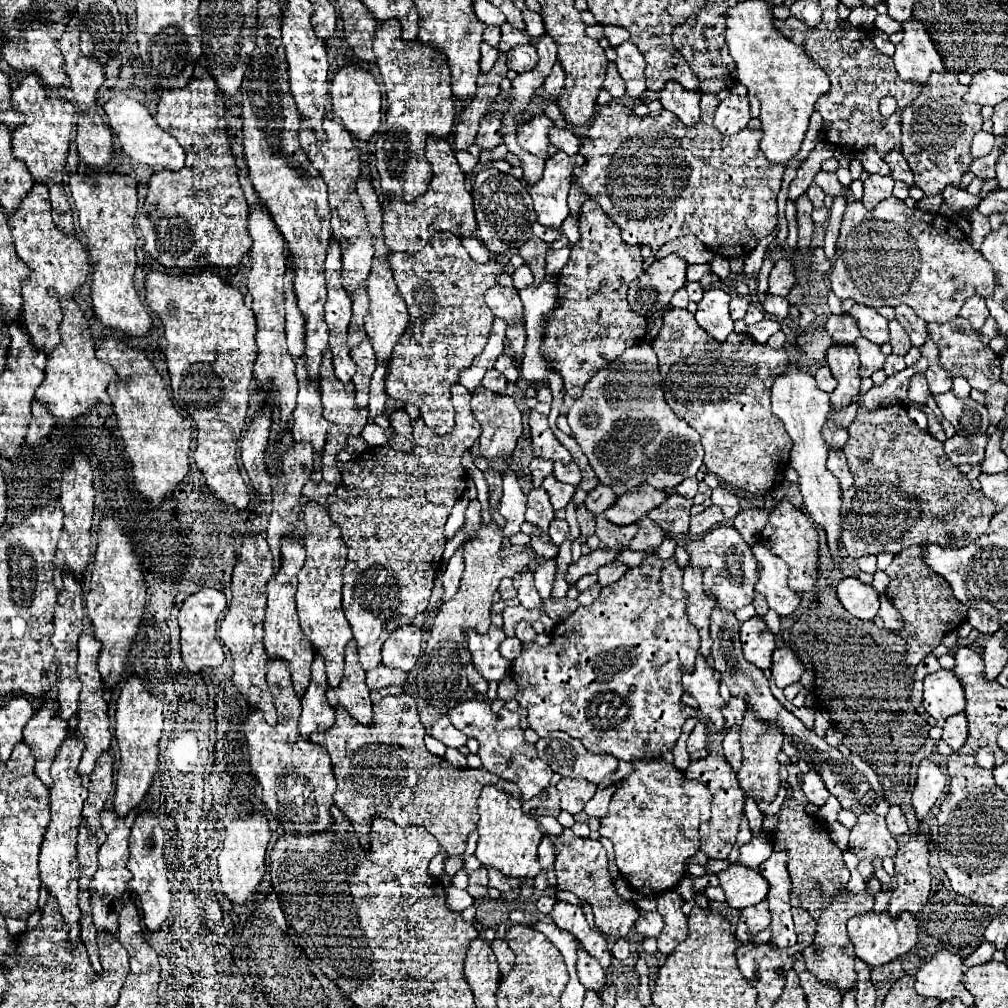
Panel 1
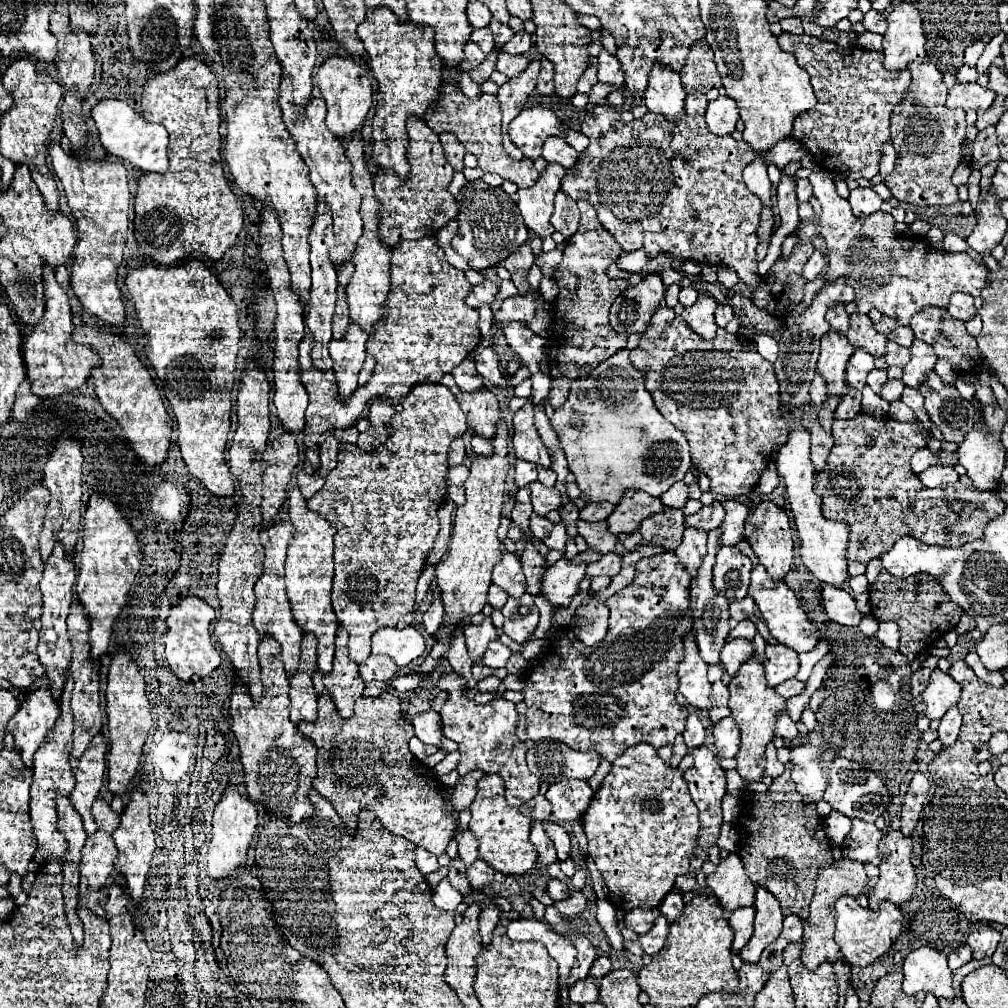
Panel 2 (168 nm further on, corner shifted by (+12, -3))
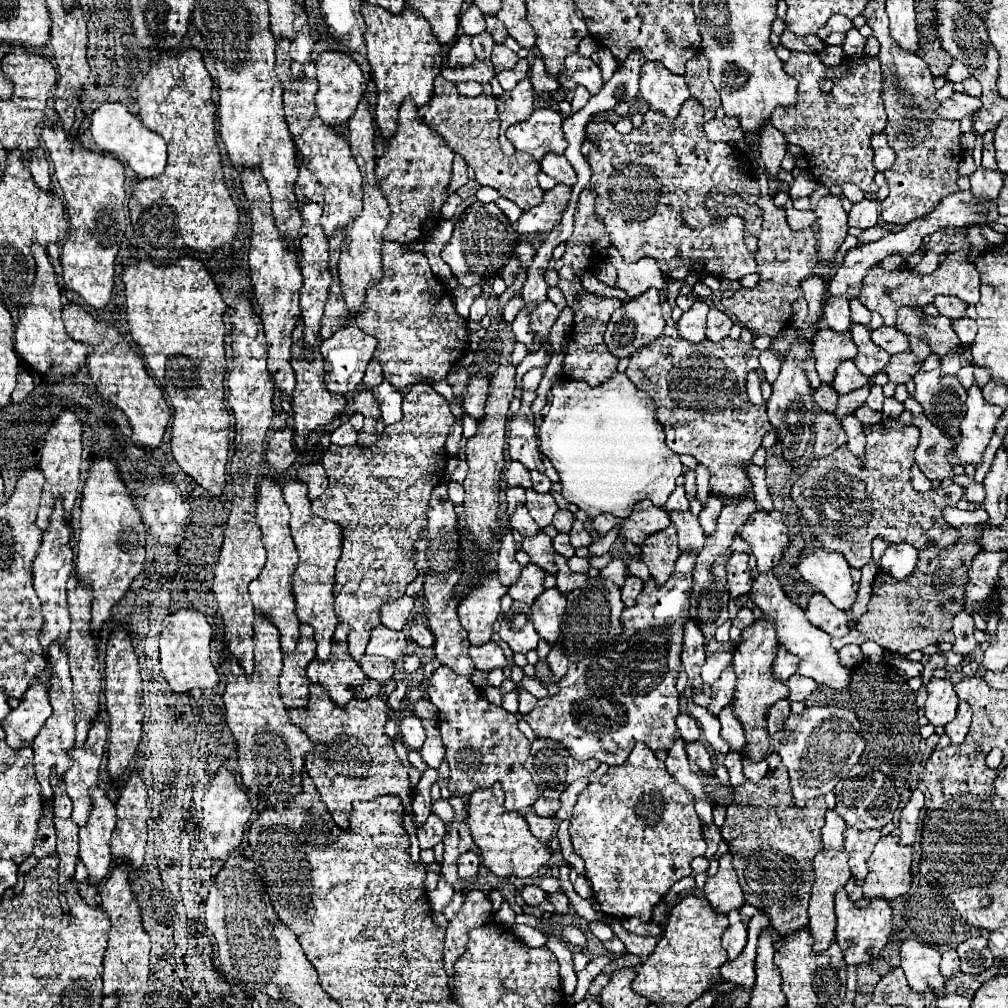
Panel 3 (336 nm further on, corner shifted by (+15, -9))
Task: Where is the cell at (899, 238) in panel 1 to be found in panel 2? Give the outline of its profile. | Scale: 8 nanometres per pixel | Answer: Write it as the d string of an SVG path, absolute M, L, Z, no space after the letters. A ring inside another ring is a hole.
M813 170L809 176L813 184L813 196L817 196L821 204L821 234L825 238L825 248L827 248L827 260L829 260L829 272L825 278L833 282L835 278L843 276L849 286L855 290L855 302L857 310L861 314L869 314L871 308L877 308L883 316L895 318L899 324L907 326L911 316L919 312L921 308L927 306L939 306L945 308L949 302L949 296L953 292L965 292L971 296L979 296L981 290L987 284L987 268L979 262L975 262L969 254L953 254L953 252L937 252L933 250L927 242L923 240L913 240L909 236L903 236L895 232L895 220L891 214L885 212L875 212L863 220L855 218L851 212L851 206L845 198L837 194L833 188L833 176L823 170Z

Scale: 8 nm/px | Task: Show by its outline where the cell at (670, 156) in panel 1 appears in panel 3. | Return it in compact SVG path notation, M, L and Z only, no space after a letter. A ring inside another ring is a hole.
M688 98L682 104L676 120L664 118L662 112L646 112L644 124L634 128L630 134L618 134L614 124L606 118L590 120L586 124L586 138L596 138L588 154L588 164L592 168L590 188L596 192L596 214L602 218L612 246L618 248L624 262L636 262L644 256L652 256L664 274L668 274L672 268L686 266L692 272L710 274L714 278L740 280L758 268L754 256L744 244L744 218L738 214L714 218L712 210L706 206L706 198L710 188L722 184L753 205L760 196L760 188L750 168L748 156L728 142L706 140L702 130L704 123L704 106L694 98Z

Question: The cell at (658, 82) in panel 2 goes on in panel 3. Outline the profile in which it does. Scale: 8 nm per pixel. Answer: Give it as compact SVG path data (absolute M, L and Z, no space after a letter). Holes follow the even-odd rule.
M644 62L640 72L640 94L650 110L660 110L668 120L674 120L684 100L690 98L684 76L670 72L660 62Z

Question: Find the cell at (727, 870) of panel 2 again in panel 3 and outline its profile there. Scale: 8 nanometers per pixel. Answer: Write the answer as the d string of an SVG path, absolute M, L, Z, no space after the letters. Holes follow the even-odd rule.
M726 852L726 854L722 854L722 858L718 862L720 862L718 874L708 878L704 892L716 912L728 914L732 910L740 910L744 906L744 892L738 884L734 868L732 868L732 856Z

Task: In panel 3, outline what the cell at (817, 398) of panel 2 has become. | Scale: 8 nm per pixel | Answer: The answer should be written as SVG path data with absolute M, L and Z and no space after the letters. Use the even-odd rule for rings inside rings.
M820 384L820 388L814 390L814 402L826 412L834 412L838 402L838 392L828 384Z

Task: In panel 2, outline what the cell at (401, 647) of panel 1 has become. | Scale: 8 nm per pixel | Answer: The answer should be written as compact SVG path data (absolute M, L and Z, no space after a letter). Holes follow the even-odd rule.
M413 626L407 628L381 628L371 640L373 654L387 654L399 668L405 668L425 652L425 638Z

